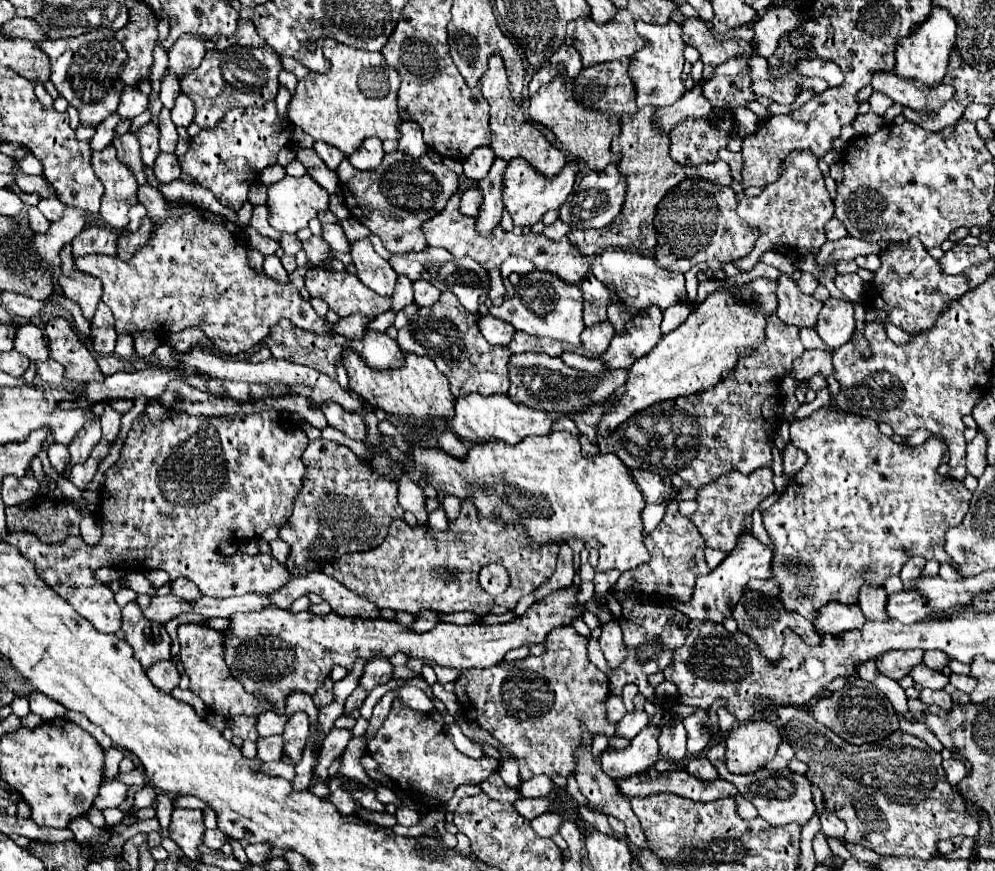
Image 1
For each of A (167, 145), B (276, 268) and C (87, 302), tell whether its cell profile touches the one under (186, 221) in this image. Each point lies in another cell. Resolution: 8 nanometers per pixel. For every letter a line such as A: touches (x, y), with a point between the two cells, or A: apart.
A: apart
B: touches (275, 279)
C: touches (92, 275)

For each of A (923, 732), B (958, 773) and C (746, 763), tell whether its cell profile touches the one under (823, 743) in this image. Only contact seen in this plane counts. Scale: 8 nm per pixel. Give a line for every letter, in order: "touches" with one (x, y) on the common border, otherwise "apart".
A: touches (921, 739)
B: touches (947, 777)
C: touches (781, 731)

